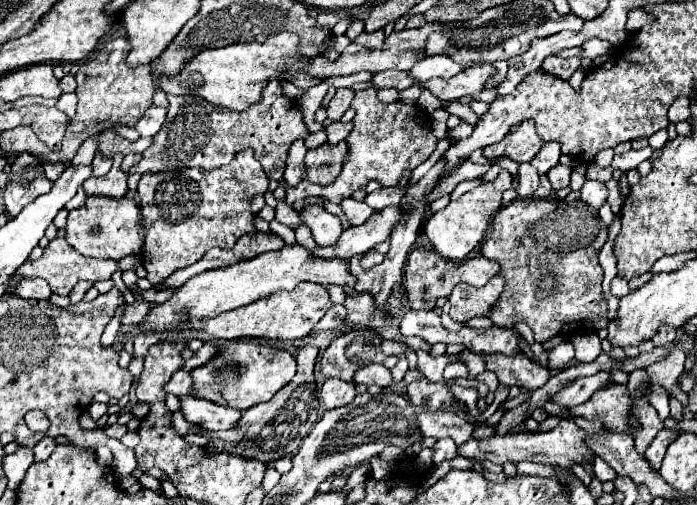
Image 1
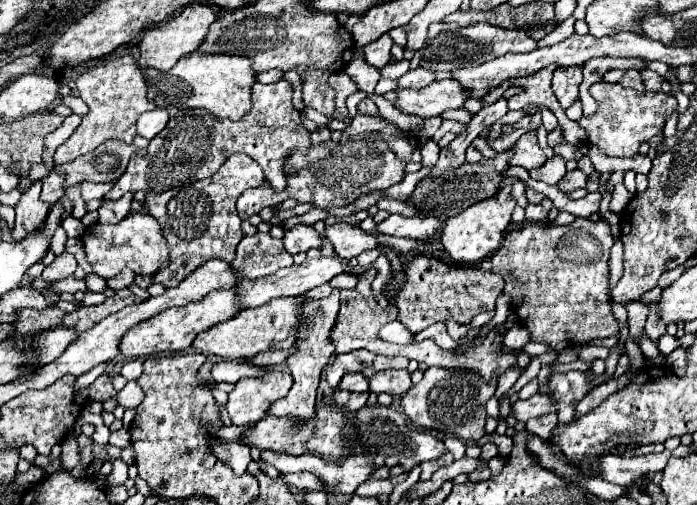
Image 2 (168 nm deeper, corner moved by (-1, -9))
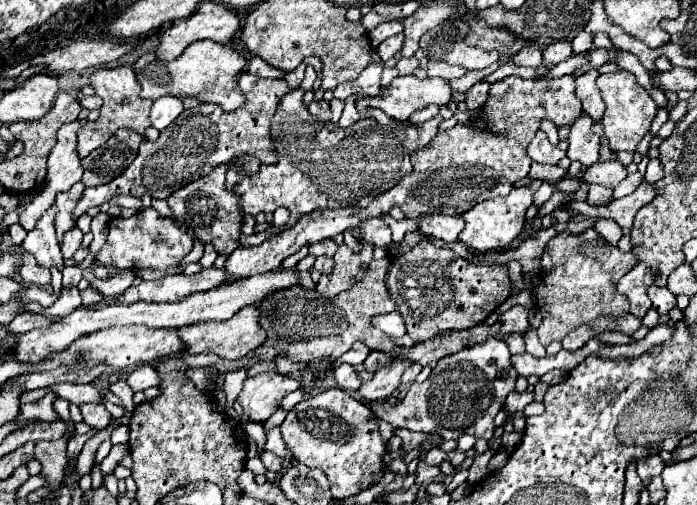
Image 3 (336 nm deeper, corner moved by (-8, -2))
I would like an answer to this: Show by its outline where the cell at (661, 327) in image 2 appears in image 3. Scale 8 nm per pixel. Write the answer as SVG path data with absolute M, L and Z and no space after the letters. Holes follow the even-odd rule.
M649 287L647 293L653 303L653 309L659 315L669 315L669 311L675 307L675 295L667 287Z

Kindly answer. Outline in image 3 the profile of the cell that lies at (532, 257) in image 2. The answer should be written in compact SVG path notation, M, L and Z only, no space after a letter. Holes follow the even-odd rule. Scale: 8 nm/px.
M593 227L575 235L563 231L555 235L545 251L553 259L553 269L535 277L535 307L541 313L537 335L543 347L551 341L561 341L565 335L581 325L591 325L599 315L623 317L629 313L629 301L617 293L617 281L637 263L633 253L623 253L609 245Z

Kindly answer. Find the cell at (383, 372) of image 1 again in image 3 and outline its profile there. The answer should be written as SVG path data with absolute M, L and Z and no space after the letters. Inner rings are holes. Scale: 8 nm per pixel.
M347 363L335 367L335 379L337 379L337 387L341 387L345 391L357 391L359 385L361 385L357 371Z

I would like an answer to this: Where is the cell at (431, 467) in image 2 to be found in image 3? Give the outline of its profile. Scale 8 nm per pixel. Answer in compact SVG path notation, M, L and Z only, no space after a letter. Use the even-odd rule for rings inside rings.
M419 461L415 483L417 483L417 485L425 485L429 479L433 479L433 477L437 477L437 475L441 475L441 471L439 471L437 465L427 465L427 463Z

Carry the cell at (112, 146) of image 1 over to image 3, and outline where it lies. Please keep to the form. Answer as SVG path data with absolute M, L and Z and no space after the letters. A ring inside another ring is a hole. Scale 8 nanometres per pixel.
M129 129L115 131L115 135L105 145L81 159L81 165L85 169L83 183L87 187L95 187L113 181L137 157L137 147L141 141L143 135Z

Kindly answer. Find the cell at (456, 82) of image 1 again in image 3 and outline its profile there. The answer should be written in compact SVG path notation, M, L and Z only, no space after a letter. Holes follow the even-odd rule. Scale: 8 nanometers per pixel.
M401 75L395 77L393 83L387 87L387 93L369 97L369 95L357 95L357 111L365 115L367 107L379 107L389 117L407 121L411 113L427 107L447 107L453 101L453 89L447 79L441 77L427 77L419 79L415 75Z

